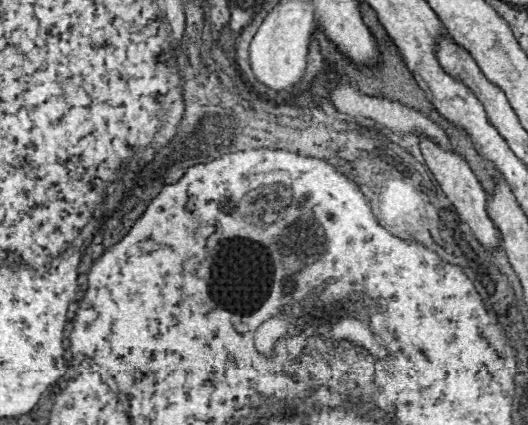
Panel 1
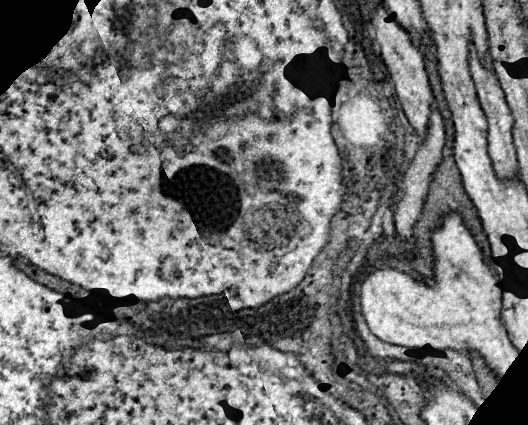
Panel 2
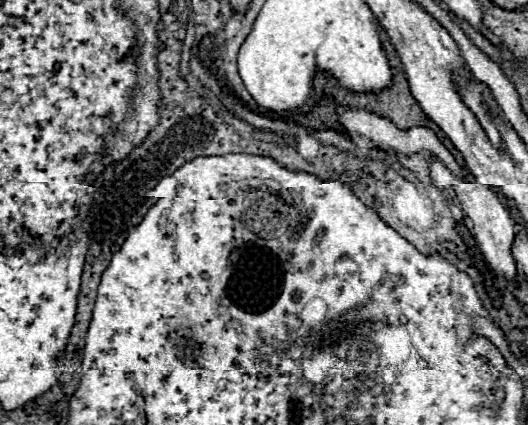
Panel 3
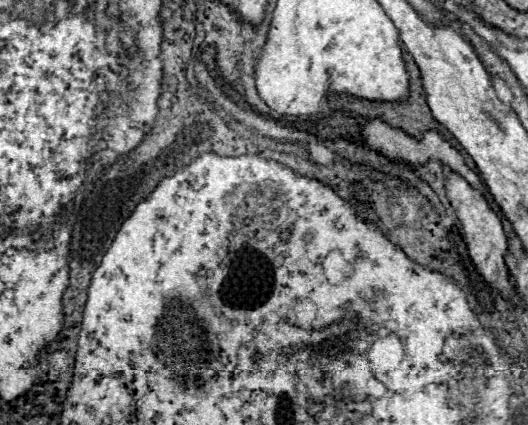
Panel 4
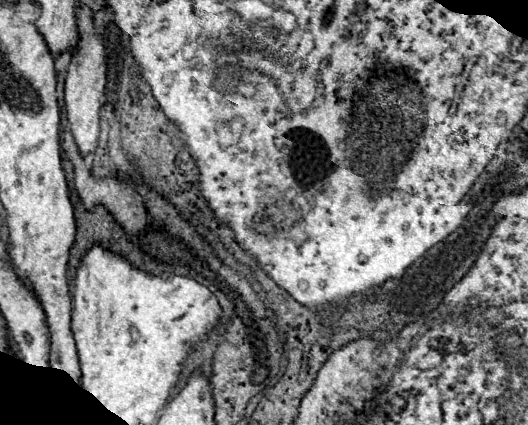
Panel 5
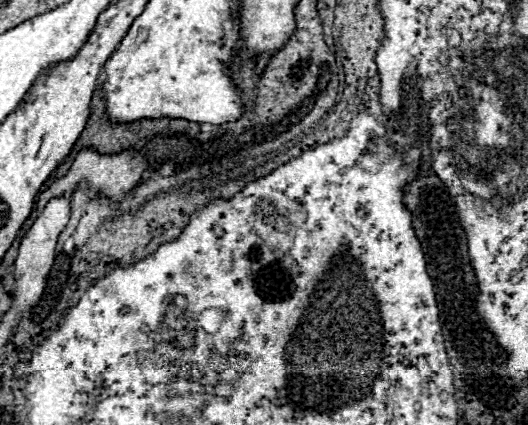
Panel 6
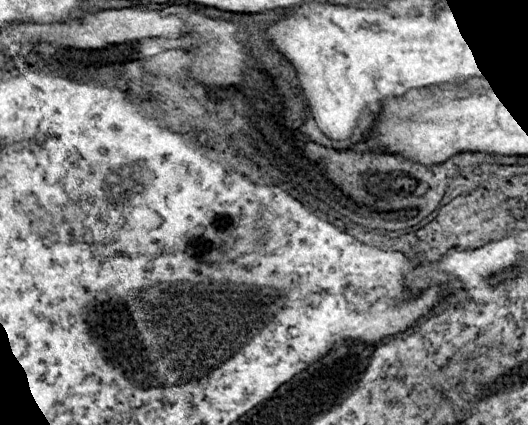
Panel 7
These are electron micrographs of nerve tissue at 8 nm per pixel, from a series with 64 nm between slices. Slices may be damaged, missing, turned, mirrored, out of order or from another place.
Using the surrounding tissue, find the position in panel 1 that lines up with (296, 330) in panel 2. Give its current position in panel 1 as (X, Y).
(200, 122)

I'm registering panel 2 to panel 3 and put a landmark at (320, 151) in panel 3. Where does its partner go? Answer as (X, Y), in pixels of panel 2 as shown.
(357, 211)

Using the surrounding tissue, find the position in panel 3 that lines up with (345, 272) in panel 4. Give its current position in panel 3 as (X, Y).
(355, 272)

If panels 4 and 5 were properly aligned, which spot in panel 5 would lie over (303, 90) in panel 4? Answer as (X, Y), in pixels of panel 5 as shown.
(182, 309)

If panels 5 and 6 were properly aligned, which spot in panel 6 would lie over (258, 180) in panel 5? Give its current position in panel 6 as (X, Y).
(236, 239)

